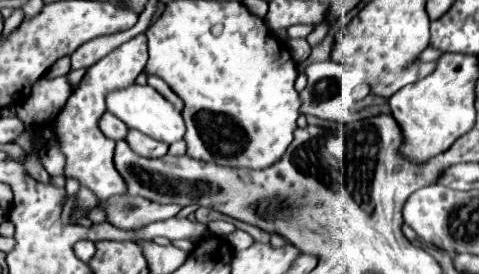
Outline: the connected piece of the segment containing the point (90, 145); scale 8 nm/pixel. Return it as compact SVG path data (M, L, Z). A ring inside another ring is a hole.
M136 35L130 41L122 43L120 47L110 51L104 59L94 63L86 71L86 75L82 77L76 91L68 97L62 111L52 119L52 123L48 127L44 127L44 131L38 131L44 145L56 143L58 149L62 151L62 155L66 157L64 177L76 179L80 183L80 187L90 189L98 197L98 201L124 193L124 181L120 179L120 175L116 175L114 163L112 163L114 141L108 139L98 127L100 117L106 113L106 97L112 91L134 85L136 77L144 71L146 61L148 61L146 35Z

